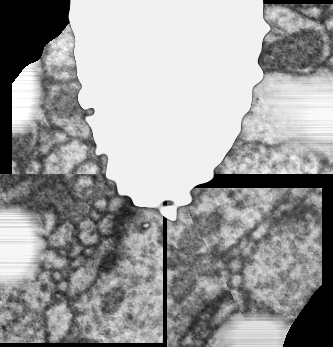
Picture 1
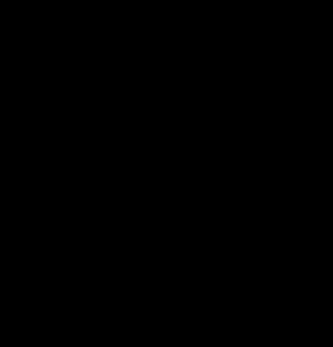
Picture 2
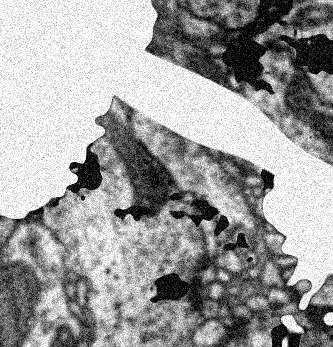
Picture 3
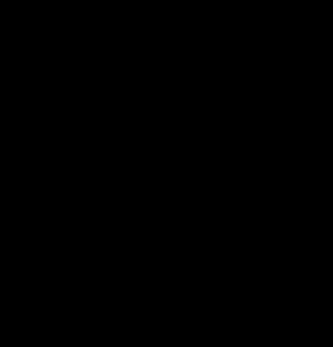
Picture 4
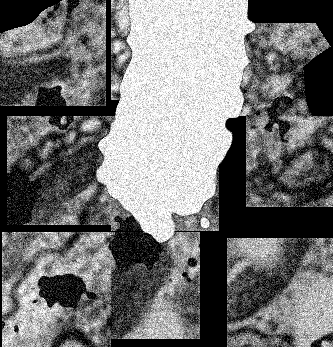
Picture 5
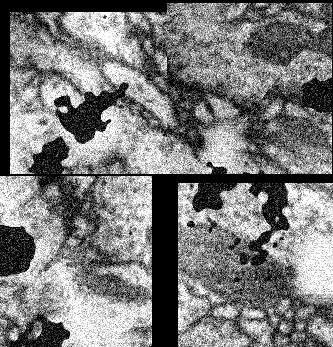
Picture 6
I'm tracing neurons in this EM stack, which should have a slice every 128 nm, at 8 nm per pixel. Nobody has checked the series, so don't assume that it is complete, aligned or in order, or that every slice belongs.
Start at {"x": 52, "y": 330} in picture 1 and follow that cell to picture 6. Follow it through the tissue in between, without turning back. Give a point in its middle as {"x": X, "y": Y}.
{"x": 38, "y": 129}

